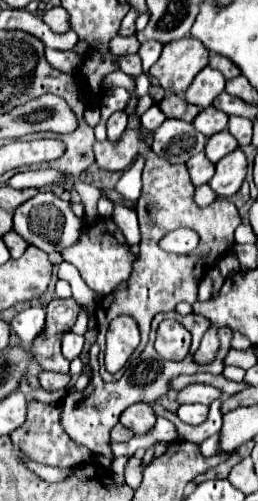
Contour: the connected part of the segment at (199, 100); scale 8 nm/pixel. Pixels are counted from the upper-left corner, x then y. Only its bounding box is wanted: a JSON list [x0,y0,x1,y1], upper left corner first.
[184,66,224,108]

